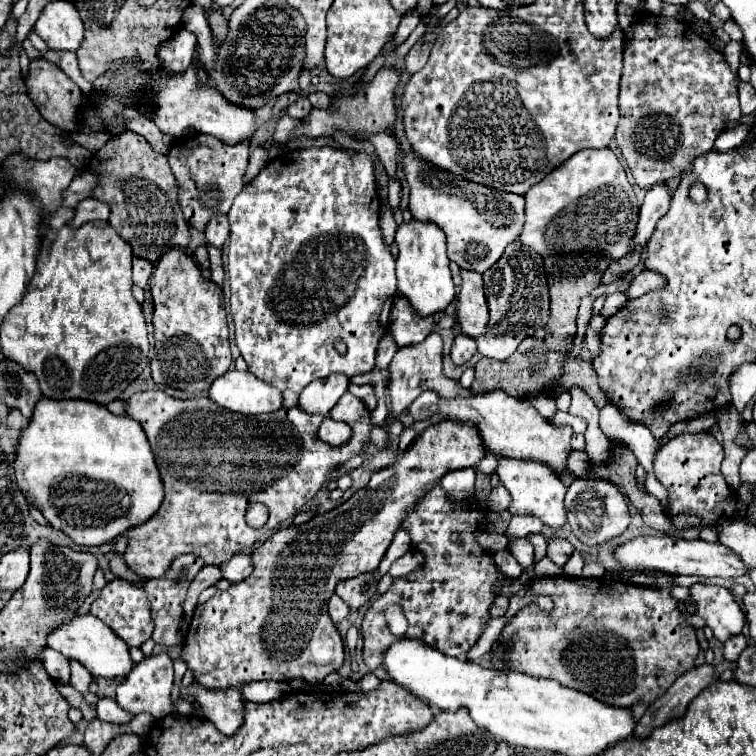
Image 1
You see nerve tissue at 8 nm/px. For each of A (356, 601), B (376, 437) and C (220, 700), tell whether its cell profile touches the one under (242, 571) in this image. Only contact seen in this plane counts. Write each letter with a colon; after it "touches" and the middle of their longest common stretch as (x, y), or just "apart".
A: apart
B: touches (235, 555)
C: apart

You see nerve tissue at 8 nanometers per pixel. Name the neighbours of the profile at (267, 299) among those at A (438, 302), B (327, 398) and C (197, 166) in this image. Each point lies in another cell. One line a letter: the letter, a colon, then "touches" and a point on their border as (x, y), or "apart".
A: touches (396, 276)
B: touches (326, 377)
C: touches (234, 198)

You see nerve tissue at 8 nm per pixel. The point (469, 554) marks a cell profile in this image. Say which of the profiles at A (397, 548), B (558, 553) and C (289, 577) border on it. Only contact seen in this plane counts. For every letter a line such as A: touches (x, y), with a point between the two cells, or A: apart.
A: touches (408, 537)
B: apart
C: touches (415, 503)

